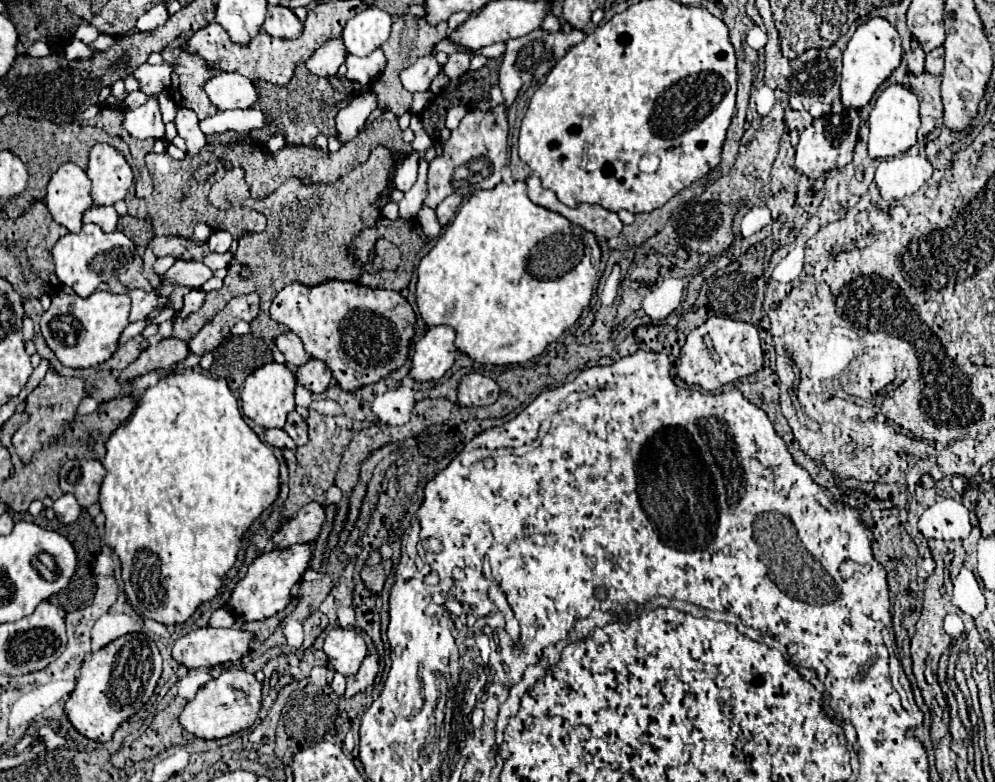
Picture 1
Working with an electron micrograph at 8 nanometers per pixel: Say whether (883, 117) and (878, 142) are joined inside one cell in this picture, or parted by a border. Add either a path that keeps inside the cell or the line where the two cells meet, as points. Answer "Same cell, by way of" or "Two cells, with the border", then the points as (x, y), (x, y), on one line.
Same cell, by way of (882, 130)

